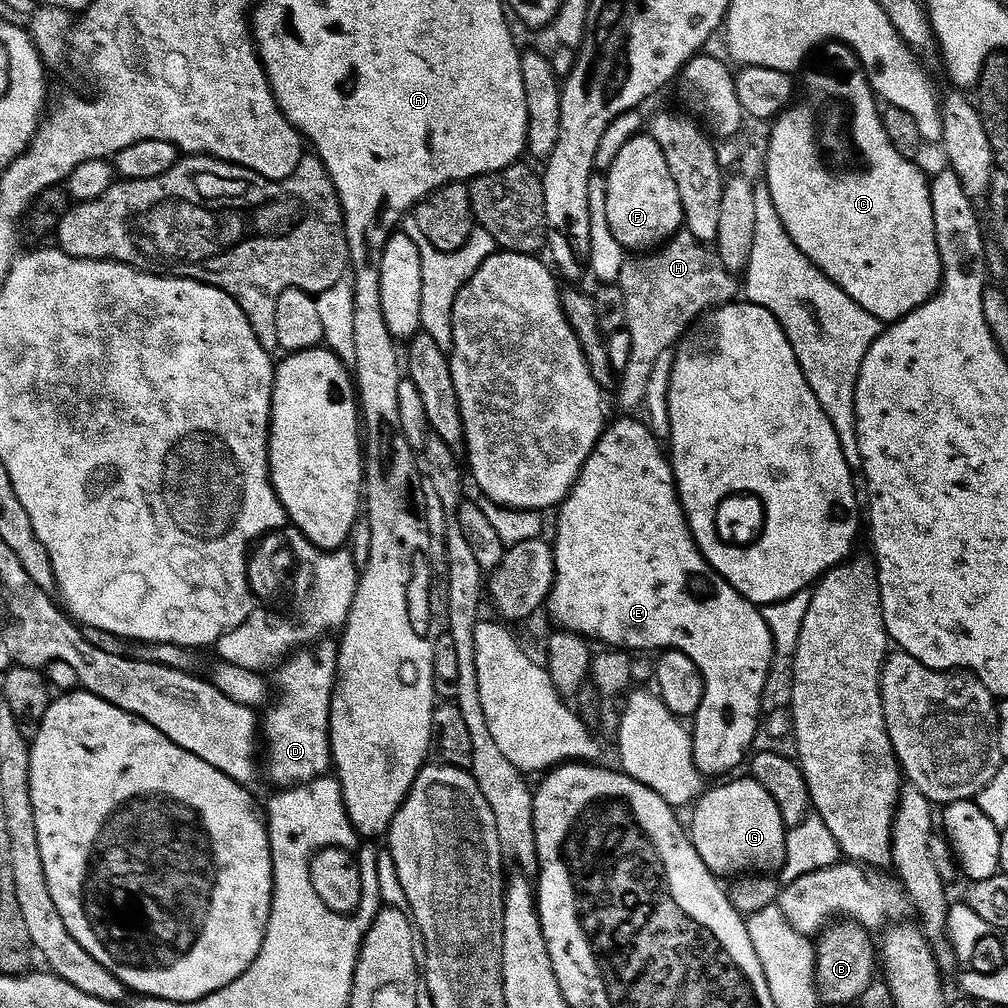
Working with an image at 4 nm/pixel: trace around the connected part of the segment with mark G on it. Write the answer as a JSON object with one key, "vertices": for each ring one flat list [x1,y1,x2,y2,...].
{"vertices":[[751,778,732,780,717,788,705,787,691,805,692,825,686,828,698,858,717,878,735,877,747,870,768,874,784,863,786,825,774,798]]}

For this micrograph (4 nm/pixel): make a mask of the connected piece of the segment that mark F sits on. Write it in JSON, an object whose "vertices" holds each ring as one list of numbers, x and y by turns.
{"vertices":[[639,132,618,150,604,174,607,233,630,252,646,252,675,235,683,225,681,198,661,147,649,133]]}

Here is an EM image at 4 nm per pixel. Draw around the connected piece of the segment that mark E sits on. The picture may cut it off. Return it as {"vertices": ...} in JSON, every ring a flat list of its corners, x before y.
{"vertices":[[624,414,621,420,616,420,607,425,600,433,592,452,586,458,584,465,581,466,580,473,572,484,567,496,558,505,556,516,556,540,551,541,553,554,553,582,552,589,548,593,546,610,557,620,561,629,575,632,580,637,601,640,604,646,619,646,624,650,630,648,656,648,655,650,675,650,686,654,690,662,700,672,704,681,701,701,698,702,694,719,690,724,690,735,692,737,692,757,696,767,701,773,716,776,719,772,724,772,727,768,736,768,740,764,740,759,753,747,752,739,758,734,758,725,762,720,762,709,760,710,760,695,764,692,764,683,768,680,768,667,774,659,773,636,768,629,768,621,764,620,761,609,755,604,751,604,744,595,734,586,730,586,718,575,706,561,700,551,696,549,696,543,692,537,692,532,688,528,688,519,684,516,684,511,680,505,680,499,676,493,676,479,672,473,672,465,661,441,652,433,643,419,631,420,631,415]]}

